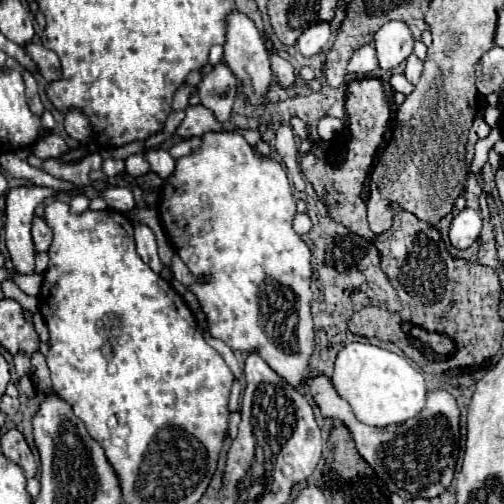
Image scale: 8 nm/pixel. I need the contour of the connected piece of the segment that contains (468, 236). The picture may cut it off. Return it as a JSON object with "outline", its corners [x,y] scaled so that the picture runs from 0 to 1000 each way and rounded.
{"outline":[[[921,413],[913,417],[901,433],[897,433],[897,444],[893,444],[893,456],[889,456],[889,472],[893,472],[893,484],[905,492],[905,496],[925,496],[937,488],[937,480],[952,468],[952,456],[956,456],[956,421],[952,417],[940,417],[940,413]]]}

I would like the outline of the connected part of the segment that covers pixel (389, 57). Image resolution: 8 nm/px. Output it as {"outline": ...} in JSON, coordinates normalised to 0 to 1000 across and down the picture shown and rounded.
{"outline":[[[766,44],[742,67],[742,95],[750,131],[758,139],[790,135],[817,107],[821,75],[802,44]]]}

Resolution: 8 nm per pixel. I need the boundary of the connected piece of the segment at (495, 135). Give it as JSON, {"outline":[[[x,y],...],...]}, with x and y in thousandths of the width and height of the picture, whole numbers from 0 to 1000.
{"outline":[[[976,254],[976,262],[972,262],[964,274],[956,274],[956,278],[944,282],[944,310],[940,310],[940,321],[933,325],[933,341],[948,341],[948,337],[960,329],[960,321],[968,317],[968,298],[972,298],[992,274],[996,274],[996,258],[992,258],[992,254]]]}

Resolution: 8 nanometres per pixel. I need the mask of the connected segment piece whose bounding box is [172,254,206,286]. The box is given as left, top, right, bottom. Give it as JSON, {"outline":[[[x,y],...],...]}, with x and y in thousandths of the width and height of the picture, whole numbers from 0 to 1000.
{"outline":[[[345,504],[341,508],[341,544],[345,544],[345,552],[353,556],[353,560],[361,560],[365,567],[377,567],[389,558],[407,558],[409,554],[403,550],[385,550],[377,544],[377,536],[373,536],[373,528],[361,520],[361,512],[353,508],[353,504]]]}

